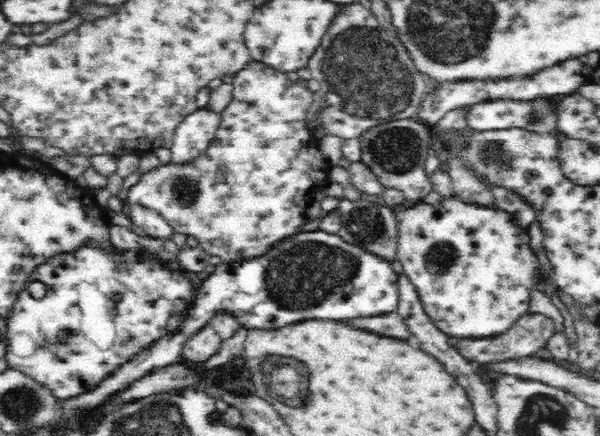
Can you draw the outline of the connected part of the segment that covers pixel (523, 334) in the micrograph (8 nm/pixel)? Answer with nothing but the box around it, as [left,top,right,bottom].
[454,313,554,366]

